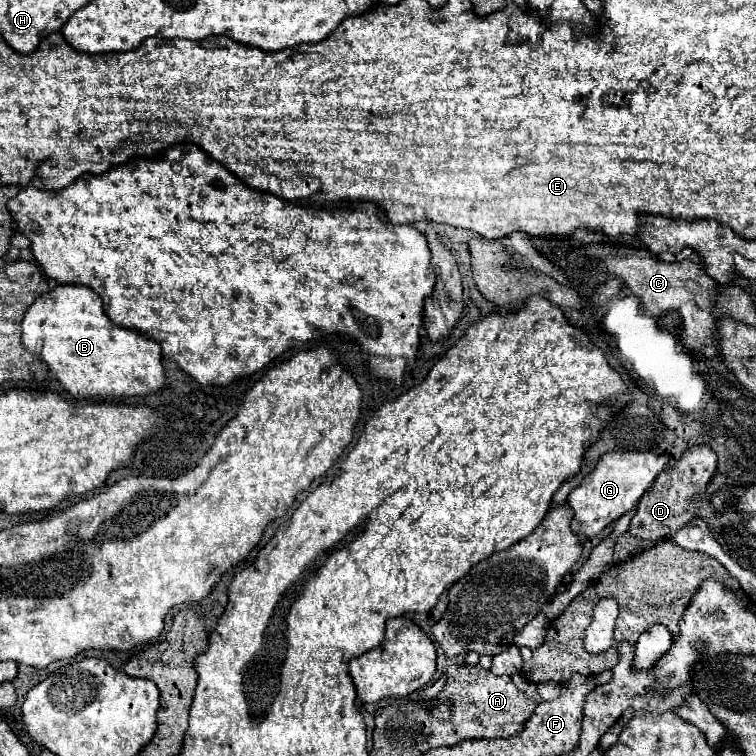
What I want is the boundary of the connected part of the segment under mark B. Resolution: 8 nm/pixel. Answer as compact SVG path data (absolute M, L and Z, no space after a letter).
M56 285L52 291L40 295L24 313L22 343L28 351L40 355L40 359L48 365L50 373L54 373L62 387L76 399L148 395L164 385L160 345L154 339L114 325L102 309L102 299L86 285Z

